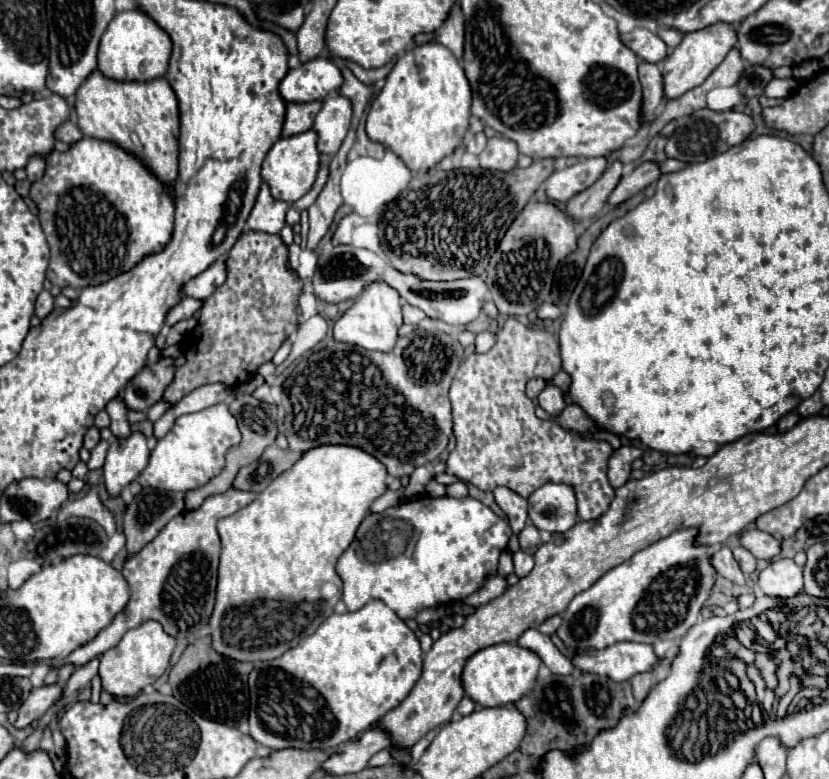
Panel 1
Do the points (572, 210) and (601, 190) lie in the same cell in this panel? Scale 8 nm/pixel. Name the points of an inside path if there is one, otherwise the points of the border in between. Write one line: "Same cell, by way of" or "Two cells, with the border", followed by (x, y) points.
Same cell, by way of (579, 214)

